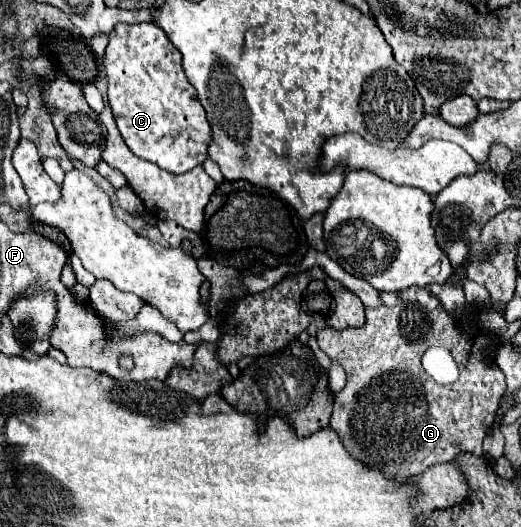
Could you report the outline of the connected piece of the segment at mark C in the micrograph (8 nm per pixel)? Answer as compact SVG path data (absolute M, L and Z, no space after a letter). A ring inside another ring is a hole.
M120 23L110 33L108 99L116 125L136 157L156 163L170 173L186 173L206 161L210 125L204 107L184 75L180 51L176 51L166 33L154 23Z

